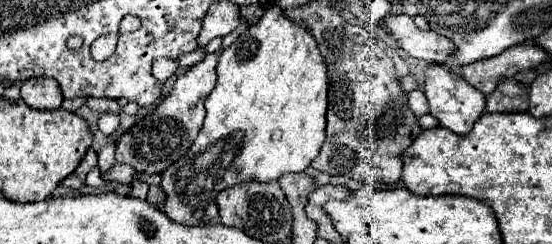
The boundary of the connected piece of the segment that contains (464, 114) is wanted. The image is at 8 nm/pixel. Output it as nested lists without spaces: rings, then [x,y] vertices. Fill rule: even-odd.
[[[442,63],[428,65],[424,93],[430,103],[430,115],[434,115],[442,127],[446,127],[458,135],[466,135],[472,129],[472,125],[478,121],[478,117],[484,113],[484,107],[486,107],[486,95],[482,95],[482,91],[478,91],[470,83],[466,83],[466,79],[462,79],[460,73],[450,71]]]

